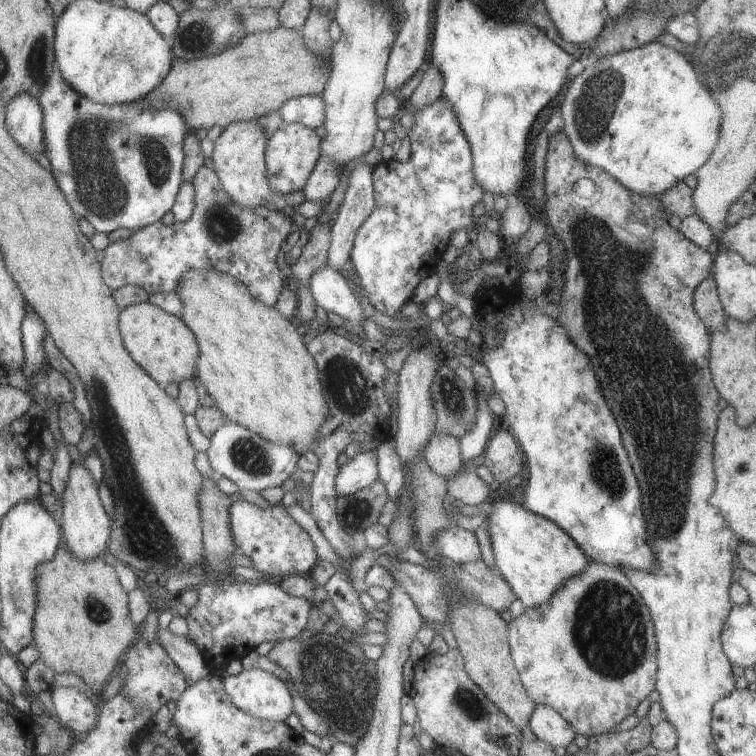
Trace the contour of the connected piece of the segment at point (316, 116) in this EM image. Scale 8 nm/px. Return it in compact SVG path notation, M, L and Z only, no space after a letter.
M316 95L292 98L282 104L280 114L284 123L300 123L313 129L318 128L326 122L326 102Z

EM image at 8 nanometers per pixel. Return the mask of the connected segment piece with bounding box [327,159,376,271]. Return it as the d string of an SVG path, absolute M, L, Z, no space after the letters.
M362 159L359 160L352 168L352 175L348 188L344 194L343 204L341 204L334 215L334 220L331 222L331 243L328 249L328 266L334 270L342 270L347 268L351 258L351 250L354 246L354 239L358 228L362 226L365 218L376 208L375 205L375 190L373 186L373 168L362 164Z

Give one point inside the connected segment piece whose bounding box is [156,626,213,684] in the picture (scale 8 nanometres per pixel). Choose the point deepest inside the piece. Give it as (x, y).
(183, 651)

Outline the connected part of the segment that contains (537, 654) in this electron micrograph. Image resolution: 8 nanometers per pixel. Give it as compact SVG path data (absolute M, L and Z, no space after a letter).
M590 560L588 566L578 576L570 578L564 586L560 586L558 592L548 602L544 602L536 608L525 608L522 615L514 617L508 622L508 644L510 644L512 658L516 668L518 668L520 680L522 680L528 696L532 698L536 705L552 706L564 720L568 720L578 734L584 734L586 737L601 735L610 732L612 728L616 728L624 718L634 715L638 704L648 698L650 692L656 688L657 642L650 609L644 602L642 595L618 566L606 566L606 564Z

